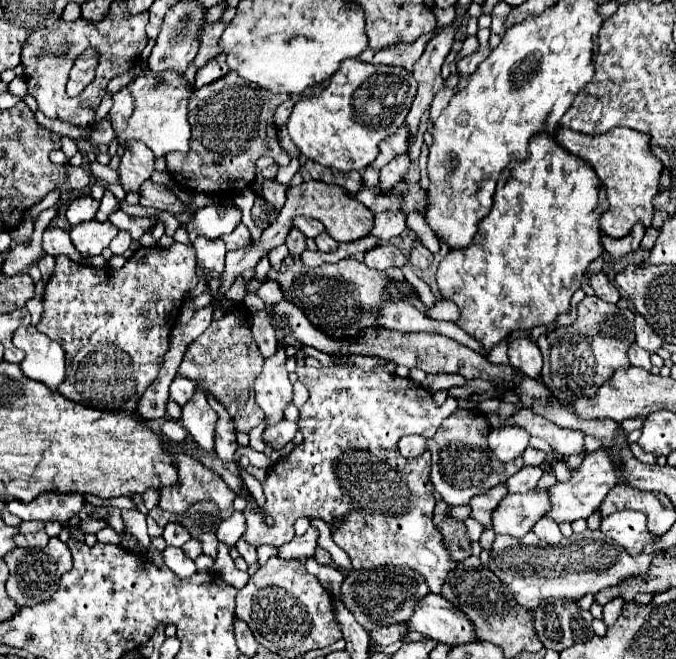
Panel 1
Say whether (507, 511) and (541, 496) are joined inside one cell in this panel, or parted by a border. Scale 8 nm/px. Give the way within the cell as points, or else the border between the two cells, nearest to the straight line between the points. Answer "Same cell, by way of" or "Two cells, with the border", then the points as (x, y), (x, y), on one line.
Same cell, by way of (520, 513)

